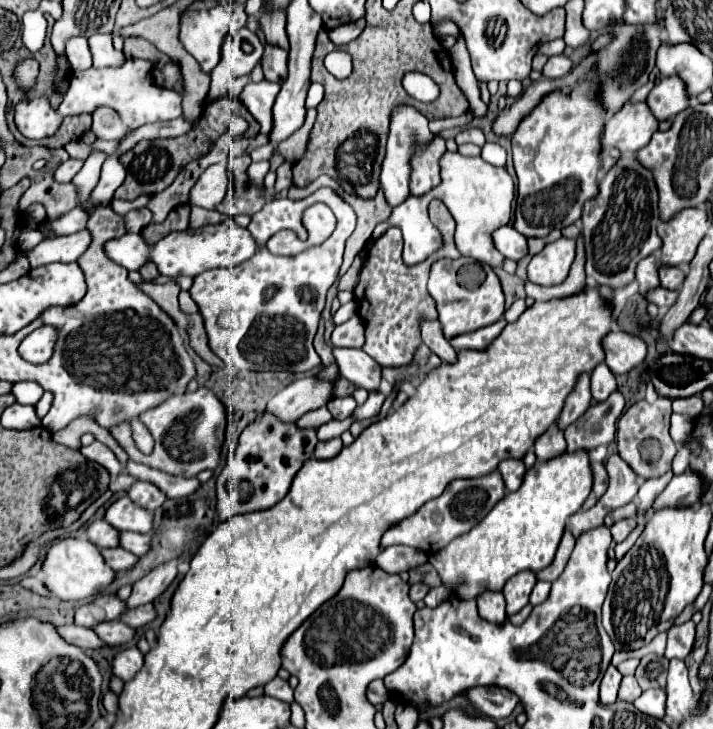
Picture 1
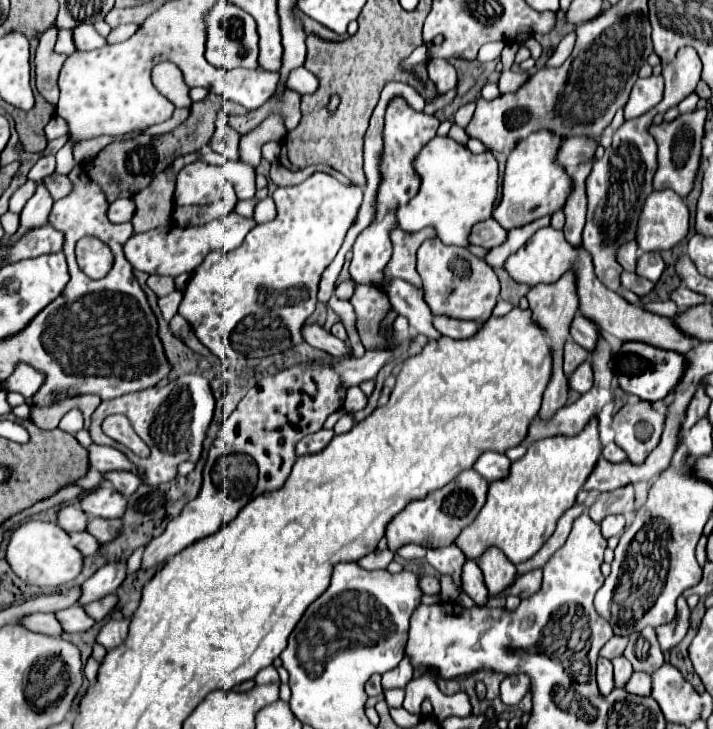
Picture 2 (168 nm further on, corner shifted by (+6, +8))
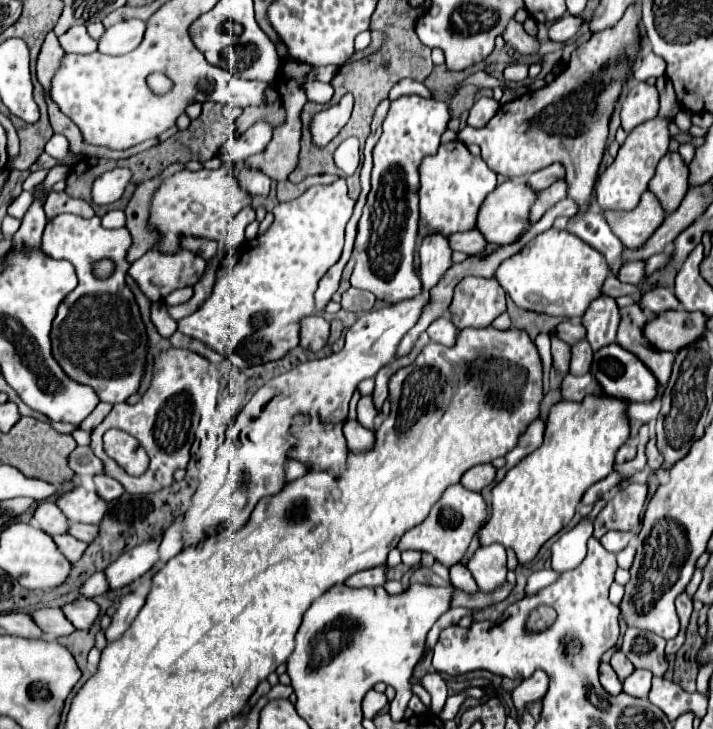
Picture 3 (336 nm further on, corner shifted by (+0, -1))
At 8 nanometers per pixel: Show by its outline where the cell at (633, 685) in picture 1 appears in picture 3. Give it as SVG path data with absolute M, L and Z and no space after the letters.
M622 651L614 653L614 657L610 659L610 665L612 665L612 669L616 671L616 675L618 675L620 681L624 681L624 679L634 671L634 665L626 659L626 655L622 655Z

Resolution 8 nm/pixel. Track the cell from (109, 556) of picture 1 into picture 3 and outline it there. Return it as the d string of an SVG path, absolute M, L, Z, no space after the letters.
M56 535L54 541L56 541L56 545L60 547L60 551L62 551L72 563L76 563L76 561L82 557L82 553L88 549L86 543L74 539L72 535Z

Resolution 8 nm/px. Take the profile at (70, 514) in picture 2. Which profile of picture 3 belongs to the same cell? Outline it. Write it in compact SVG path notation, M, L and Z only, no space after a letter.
M40 501L38 503L34 519L52 537L54 535L64 535L70 527L68 517L60 511L60 507L56 503L50 503L50 501Z

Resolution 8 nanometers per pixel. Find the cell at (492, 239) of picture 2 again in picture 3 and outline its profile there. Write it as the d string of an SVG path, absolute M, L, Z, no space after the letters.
M474 229L474 231L464 231L464 233L458 233L458 235L450 235L448 237L450 241L450 247L454 251L462 251L466 255L476 255L476 253L482 253L486 247L488 247L488 241L486 237Z

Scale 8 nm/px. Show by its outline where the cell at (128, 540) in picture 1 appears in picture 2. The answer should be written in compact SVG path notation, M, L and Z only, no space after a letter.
M90 518L86 524L86 532L90 532L98 542L110 542L120 534L120 520Z

